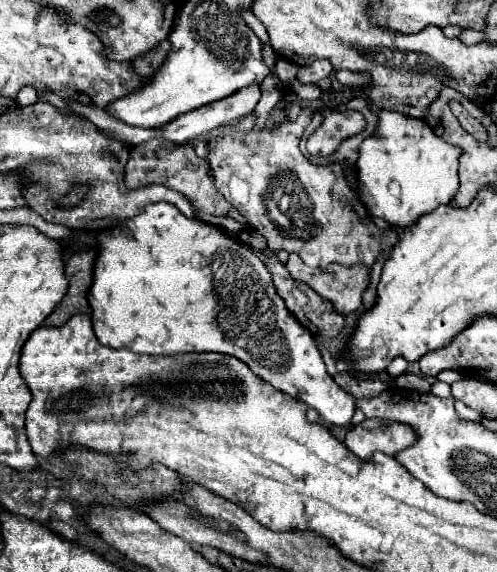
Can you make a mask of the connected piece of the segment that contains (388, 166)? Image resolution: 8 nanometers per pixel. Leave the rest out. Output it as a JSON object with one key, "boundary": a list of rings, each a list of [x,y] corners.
{"boundary":[[[379,110],[379,124],[375,134],[363,140],[359,148],[359,158],[355,162],[357,170],[357,194],[366,206],[368,212],[377,218],[383,218],[389,224],[395,226],[409,226],[419,216],[433,212],[441,204],[453,202],[459,178],[457,178],[457,160],[461,150],[453,144],[447,144],[443,138],[439,138],[425,120],[409,118],[405,114],[399,114],[395,110]]]}

